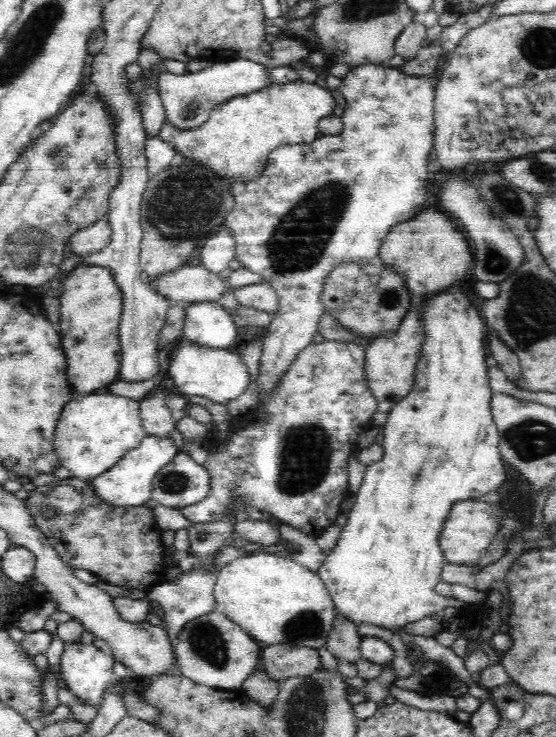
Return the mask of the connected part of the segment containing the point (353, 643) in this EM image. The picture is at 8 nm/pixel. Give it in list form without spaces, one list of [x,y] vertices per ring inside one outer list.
[[[337,615],[333,620],[332,632],[326,645],[336,660],[356,663],[361,659],[360,645],[363,637],[358,634],[356,627],[350,619],[342,615]]]

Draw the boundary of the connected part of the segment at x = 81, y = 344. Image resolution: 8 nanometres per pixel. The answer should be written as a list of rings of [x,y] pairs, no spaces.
[[[78,265],[63,276],[59,293],[59,333],[67,355],[67,378],[75,395],[87,395],[118,380],[121,370],[119,324],[122,293],[103,266]]]

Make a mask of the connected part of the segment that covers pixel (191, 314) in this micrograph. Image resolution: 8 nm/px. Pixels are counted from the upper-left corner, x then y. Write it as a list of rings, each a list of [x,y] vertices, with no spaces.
[[[196,300],[194,303],[183,304],[183,306],[185,307],[183,333],[188,341],[196,343],[197,346],[222,348],[223,350],[232,350],[236,347],[236,342],[239,339],[238,328],[232,315],[230,315],[230,311],[218,304],[218,300]]]

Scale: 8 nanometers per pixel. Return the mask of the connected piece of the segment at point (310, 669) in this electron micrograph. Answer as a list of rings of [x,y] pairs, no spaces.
[[[274,643],[263,646],[260,666],[270,678],[280,682],[288,677],[312,674],[321,668],[321,655],[314,647]]]

